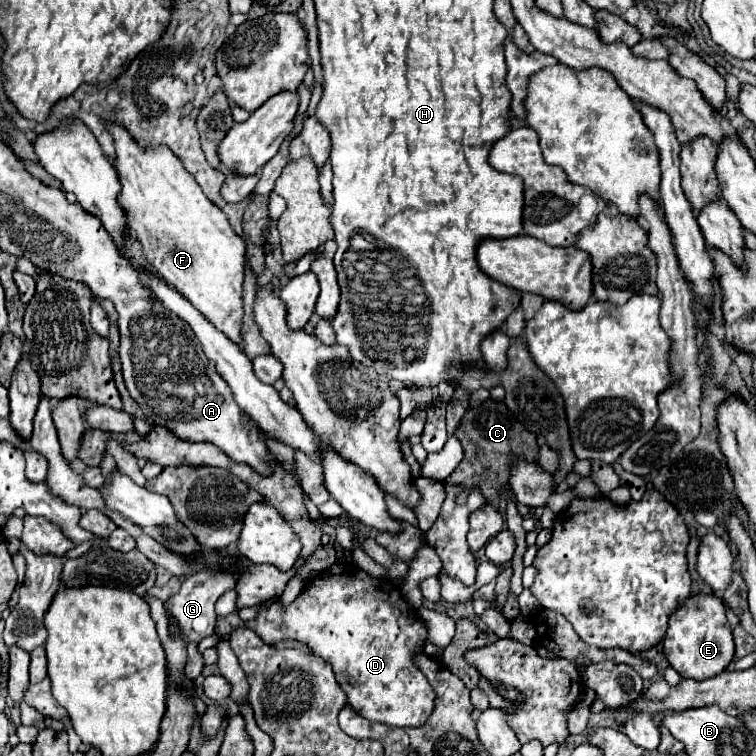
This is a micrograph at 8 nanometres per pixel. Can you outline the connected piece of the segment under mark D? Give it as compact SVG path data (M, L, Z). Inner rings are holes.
M336 563L326 573L308 583L288 609L282 609L278 599L266 601L260 609L260 615L252 621L246 621L246 627L256 631L256 635L260 635L270 645L282 639L306 643L316 655L332 665L340 687L348 695L348 703L368 721L378 721L392 727L418 727L426 723L434 709L436 693L424 673L412 663L414 653L422 653L426 627L418 621L416 611L406 603L400 587L388 577L370 577L354 565Z

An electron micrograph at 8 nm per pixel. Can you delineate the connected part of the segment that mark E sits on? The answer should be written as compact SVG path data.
M698 593L698 595L690 595L682 607L678 607L674 613L670 613L668 619L668 631L666 637L662 639L662 647L664 647L664 657L670 661L670 667L676 669L682 677L688 679L708 679L710 675L718 675L724 671L724 667L732 661L734 657L734 639L732 639L732 631L730 631L730 623L726 619L726 605L720 597L716 597L714 593Z

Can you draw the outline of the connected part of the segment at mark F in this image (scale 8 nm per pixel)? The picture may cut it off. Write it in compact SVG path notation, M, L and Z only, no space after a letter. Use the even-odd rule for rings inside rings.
M106 123L106 129L114 139L114 169L122 185L118 203L124 209L130 233L142 243L146 259L218 331L240 343L246 243L232 231L224 211L206 199L170 147L140 147L118 123Z

